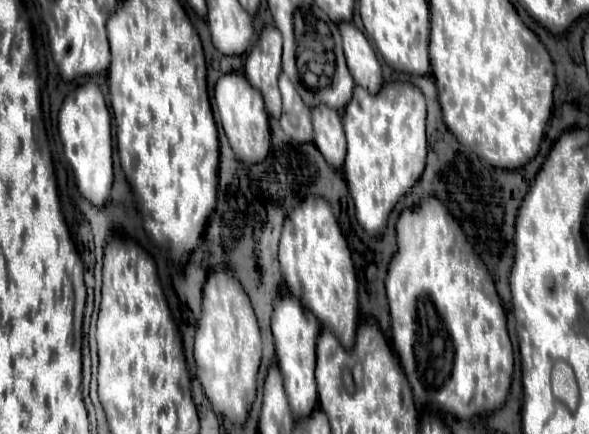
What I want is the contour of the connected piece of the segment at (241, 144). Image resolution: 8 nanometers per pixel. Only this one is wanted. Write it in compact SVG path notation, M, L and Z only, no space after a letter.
M228 73L220 77L220 81L216 83L214 101L220 113L224 133L238 161L242 161L242 165L262 163L270 151L270 123L268 123L268 113L264 109L262 95L246 81L244 75Z

